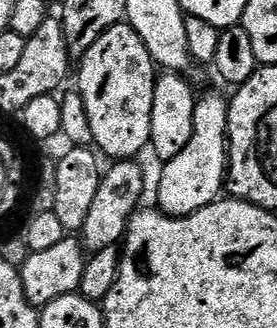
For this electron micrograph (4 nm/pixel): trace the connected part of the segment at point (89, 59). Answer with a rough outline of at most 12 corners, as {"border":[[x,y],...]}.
{"border":[[130,23],[93,41],[77,89],[94,146],[151,141],[157,68]]}

